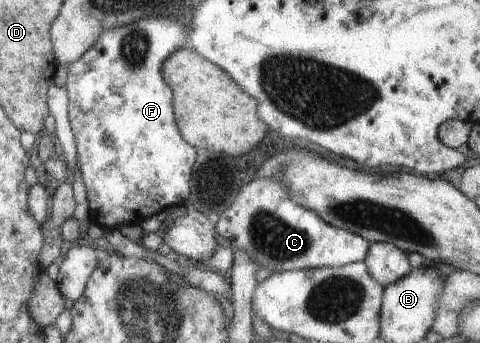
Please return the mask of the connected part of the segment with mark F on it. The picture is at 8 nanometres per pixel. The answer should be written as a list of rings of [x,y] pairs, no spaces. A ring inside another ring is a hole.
[[[168,16],[168,19],[146,19],[138,18],[133,22],[115,26],[102,30],[96,41],[90,45],[88,49],[76,61],[70,62],[67,67],[67,76],[65,80],[65,88],[68,96],[68,117],[69,124],[72,130],[72,135],[75,141],[77,163],[81,179],[83,181],[85,192],[87,195],[89,219],[91,222],[99,225],[104,230],[111,228],[117,229],[119,225],[133,223],[138,224],[144,217],[156,215],[158,212],[169,209],[172,206],[178,206],[186,203],[188,199],[188,181],[190,181],[190,168],[196,161],[196,148],[188,145],[182,139],[181,133],[172,117],[173,105],[172,94],[169,85],[162,79],[160,73],[160,65],[162,62],[178,48],[182,48],[184,43],[185,31],[184,19],[176,19],[176,16]]]

